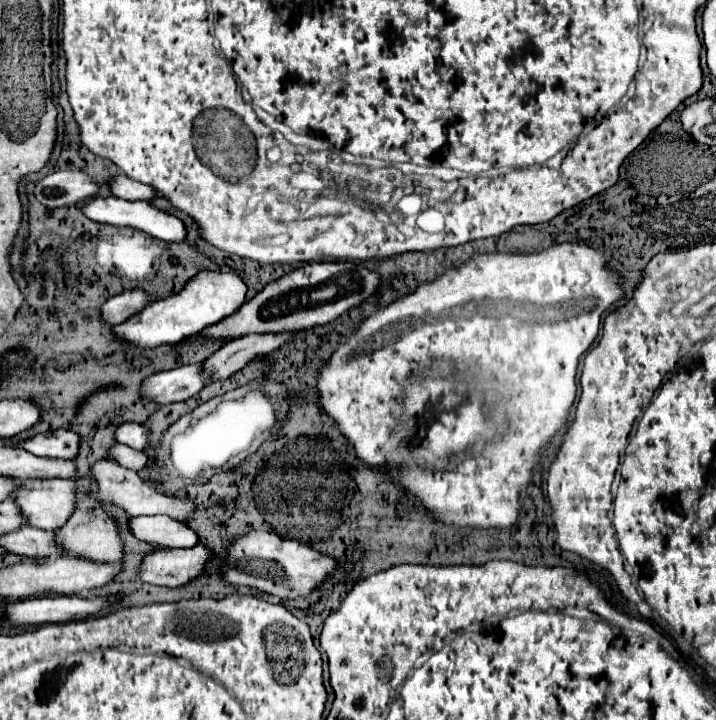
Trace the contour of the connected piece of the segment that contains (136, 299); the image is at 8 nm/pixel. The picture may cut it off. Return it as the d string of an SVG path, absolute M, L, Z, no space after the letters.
M141 289L113 295L101 305L101 321L107 325L121 323L149 303L151 303L151 297L147 293L143 293Z

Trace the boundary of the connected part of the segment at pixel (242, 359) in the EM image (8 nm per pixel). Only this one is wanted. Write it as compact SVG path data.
M249 335L247 339L235 339L235 343L223 345L219 351L215 351L209 359L203 361L203 379L205 385L229 379L233 373L243 369L251 359L257 359L259 355L267 355L267 351L275 351L283 339L291 339L289 335Z

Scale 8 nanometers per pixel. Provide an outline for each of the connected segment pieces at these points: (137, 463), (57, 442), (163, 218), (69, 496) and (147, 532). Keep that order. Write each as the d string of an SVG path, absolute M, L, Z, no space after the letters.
M115 443L111 447L111 457L115 463L127 467L127 469L135 469L135 471L141 471L149 465L149 457L143 453L143 451L135 451L127 445L121 445L121 443Z
M67 429L47 431L43 435L35 435L31 439L19 441L13 447L25 449L37 457L51 457L51 459L73 459L75 447L79 447L79 435Z
M93 197L83 205L83 215L89 217L95 223L107 223L107 225L119 225L119 227L135 227L141 229L157 239L163 241L183 241L187 231L185 225L175 217L175 215L167 215L155 207L151 207L145 201L125 201L125 199L115 199L115 197Z
M57 477L55 479L25 479L17 485L13 493L13 501L19 505L19 511L25 517L27 525L43 529L43 531L55 531L57 527L63 527L73 513L75 483L71 479L57 479Z
M151 515L151 517L131 517L129 531L135 539L157 545L163 549L173 547L195 547L199 543L197 535L181 521L171 519L169 515Z

